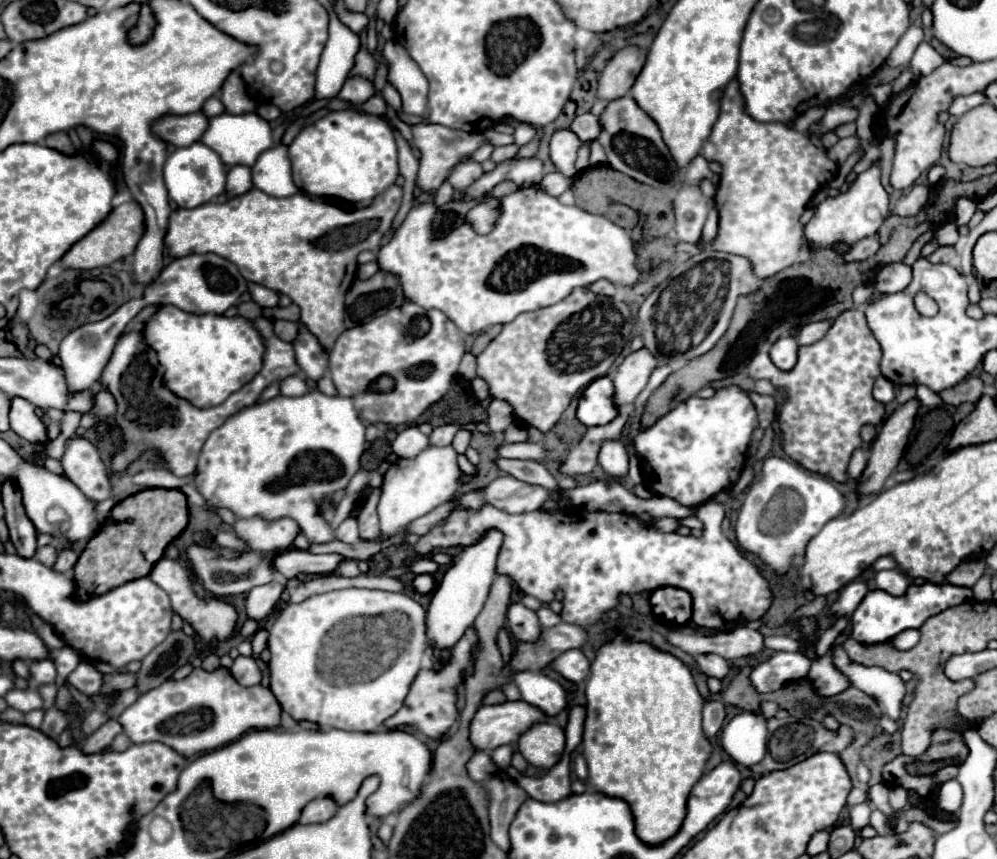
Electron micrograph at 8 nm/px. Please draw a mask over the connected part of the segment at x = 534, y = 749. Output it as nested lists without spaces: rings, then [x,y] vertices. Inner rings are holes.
[[[549,722],[533,724],[527,732],[519,736],[515,748],[529,764],[537,768],[551,768],[555,762],[559,762],[563,754],[565,732],[563,728]]]

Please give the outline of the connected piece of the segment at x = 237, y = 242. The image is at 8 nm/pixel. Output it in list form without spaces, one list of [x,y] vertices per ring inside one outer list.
[[[393,184],[387,188],[381,196],[373,198],[367,208],[355,208],[355,210],[343,210],[335,204],[329,204],[325,200],[309,198],[307,194],[293,194],[287,198],[275,198],[269,196],[257,188],[247,190],[245,194],[233,196],[227,202],[209,202],[193,210],[177,208],[169,216],[169,226],[165,234],[165,252],[171,258],[183,258],[189,254],[217,254],[225,260],[231,260],[241,276],[247,282],[271,288],[279,294],[287,294],[299,308],[301,318],[299,322],[307,326],[307,330],[319,340],[319,344],[329,352],[339,338],[343,328],[343,306],[345,306],[345,292],[347,286],[355,282],[357,274],[357,256],[363,250],[377,252],[383,234],[389,230],[399,206],[401,206],[401,188]]]

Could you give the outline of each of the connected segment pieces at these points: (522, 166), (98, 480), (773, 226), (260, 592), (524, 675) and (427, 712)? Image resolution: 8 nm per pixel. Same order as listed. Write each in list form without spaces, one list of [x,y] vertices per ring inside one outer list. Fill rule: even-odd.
[[[537,156],[503,160],[491,172],[485,172],[475,184],[471,184],[465,190],[465,194],[469,198],[479,198],[479,196],[489,192],[493,186],[497,186],[503,180],[511,180],[521,188],[537,186],[543,180],[543,162]]]
[[[71,438],[61,458],[65,474],[73,484],[93,502],[107,500],[111,494],[109,472],[97,452],[97,448],[85,438]]]
[[[731,80],[725,88],[725,94],[721,98],[721,110],[719,118],[709,134],[709,138],[703,144],[701,154],[711,162],[719,162],[723,166],[721,180],[715,192],[715,208],[719,212],[719,236],[711,244],[703,244],[703,250],[715,250],[715,252],[731,252],[733,256],[743,256],[751,262],[751,270],[755,276],[769,278],[783,268],[799,262],[801,258],[801,244],[803,244],[803,226],[799,224],[799,218],[811,200],[811,196],[825,186],[833,174],[837,172],[837,164],[827,158],[823,148],[815,148],[811,140],[793,130],[791,126],[771,122],[755,122],[749,118],[743,110],[743,98],[739,94],[737,80]]]
[[[273,580],[271,584],[255,586],[247,596],[247,614],[249,614],[249,618],[265,620],[273,612],[273,608],[277,606],[283,590],[285,588],[279,580]]]
[[[517,672],[513,682],[517,684],[521,698],[539,708],[545,716],[557,716],[567,706],[563,686],[543,672]]]
[[[469,628],[467,634],[451,648],[453,656],[451,656],[451,660],[439,672],[421,670],[417,674],[417,678],[413,680],[413,684],[411,684],[411,690],[409,690],[409,694],[405,698],[403,708],[395,716],[387,718],[383,722],[383,728],[395,728],[395,726],[413,724],[417,728],[417,734],[421,738],[437,738],[439,740],[449,730],[449,726],[453,724],[453,720],[457,718],[455,688],[457,688],[457,684],[463,678],[463,670],[471,664],[471,650],[475,648],[475,644],[477,644],[477,636],[475,636],[473,628]]]

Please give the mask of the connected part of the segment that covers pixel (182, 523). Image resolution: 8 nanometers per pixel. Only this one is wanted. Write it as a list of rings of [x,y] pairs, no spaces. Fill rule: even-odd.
[[[149,488],[119,502],[103,528],[89,540],[73,568],[75,598],[89,600],[125,582],[143,578],[163,556],[165,546],[187,526],[187,500],[179,490]]]

